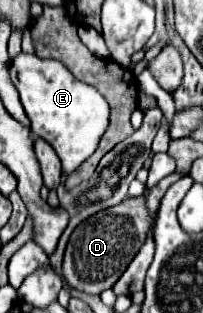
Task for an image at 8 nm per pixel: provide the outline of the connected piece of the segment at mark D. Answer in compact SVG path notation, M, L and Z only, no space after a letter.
M144 197L124 199L120 205L88 217L72 231L68 239L62 261L62 277L72 289L88 295L100 295L104 289L110 289L120 279L120 275L144 243L148 229L150 217L144 207Z

